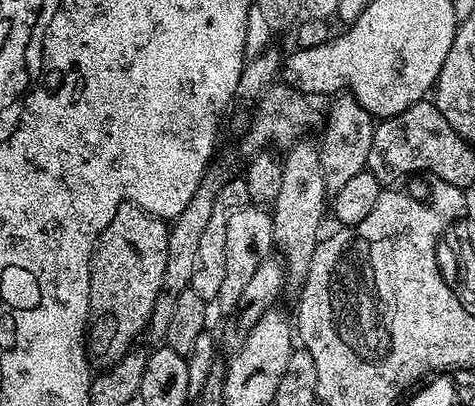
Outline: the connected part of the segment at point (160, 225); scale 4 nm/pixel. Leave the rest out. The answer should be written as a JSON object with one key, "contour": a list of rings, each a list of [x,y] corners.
{"contour":[[[123,202],[114,212],[110,224],[106,224],[106,228],[101,232],[96,242],[96,251],[92,254],[86,335],[88,357],[97,367],[115,364],[122,355],[133,349],[135,342],[132,341],[147,331],[154,304],[160,295],[162,280],[166,276],[169,229],[169,223],[153,211],[143,210],[134,202]]]}

